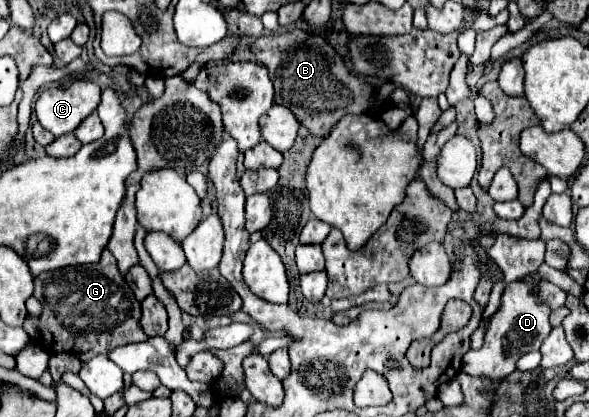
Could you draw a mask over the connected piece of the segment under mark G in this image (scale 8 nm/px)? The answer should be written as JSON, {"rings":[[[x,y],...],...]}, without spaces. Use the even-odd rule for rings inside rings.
{"rings":[[[108,250],[102,252],[98,264],[42,272],[34,278],[34,298],[38,298],[44,306],[44,312],[40,316],[40,346],[50,354],[68,352],[86,362],[92,356],[106,354],[116,346],[144,342],[148,338],[140,326],[140,302],[130,294],[128,284],[116,266],[116,258]]]}

